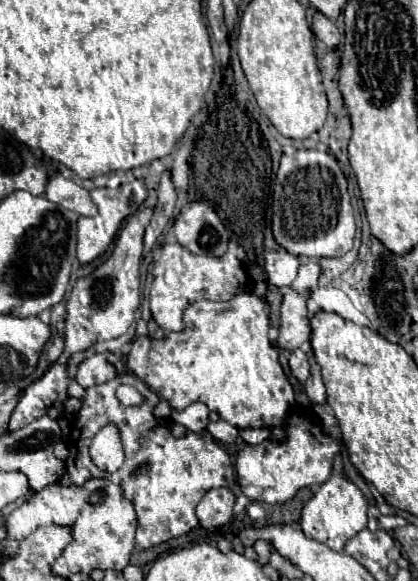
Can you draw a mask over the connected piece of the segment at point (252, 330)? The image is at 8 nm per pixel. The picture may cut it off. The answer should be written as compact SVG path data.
M241 292L227 302L201 300L187 306L183 320L185 328L181 332L171 332L161 340L137 336L125 356L129 370L157 396L163 396L173 410L183 410L193 402L203 402L209 410L217 412L221 420L239 430L283 426L296 406L295 392L283 374L277 349L271 346L269 318L263 310L263 302L253 292Z

